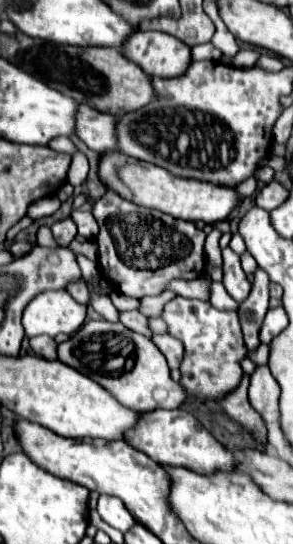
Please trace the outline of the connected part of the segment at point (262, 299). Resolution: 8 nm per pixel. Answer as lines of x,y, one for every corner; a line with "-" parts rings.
257,269
253,289
239,307
239,321
241,321
245,345
249,351
255,351
261,345
259,329
267,309
269,309
269,277
263,269

